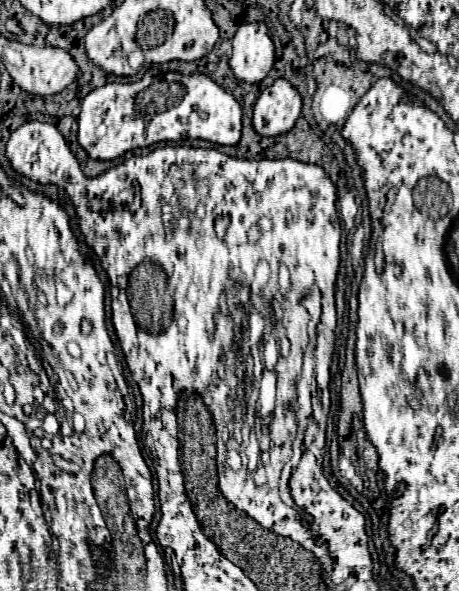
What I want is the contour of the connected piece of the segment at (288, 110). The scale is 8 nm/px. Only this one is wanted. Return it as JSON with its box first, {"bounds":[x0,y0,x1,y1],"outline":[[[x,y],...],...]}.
{"bounds":[254,79,302,137],"outline":[[[276,79],[254,105],[254,129],[264,137],[288,133],[302,113],[302,97],[286,79]]]}

